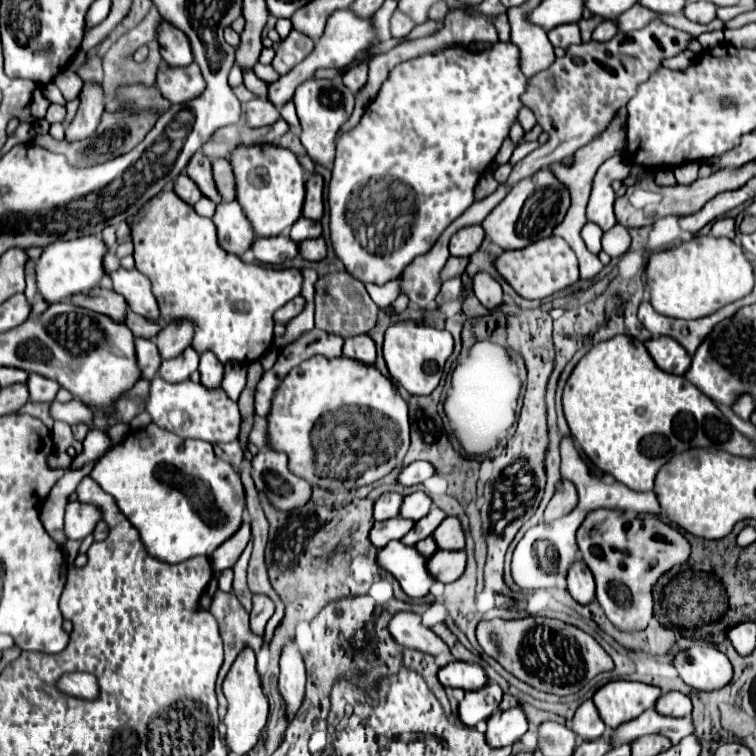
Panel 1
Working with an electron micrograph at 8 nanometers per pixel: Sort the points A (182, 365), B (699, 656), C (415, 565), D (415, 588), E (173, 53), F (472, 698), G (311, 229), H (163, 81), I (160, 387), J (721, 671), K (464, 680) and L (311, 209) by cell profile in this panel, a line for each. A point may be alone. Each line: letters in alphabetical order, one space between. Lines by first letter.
A
B J
C D
E
F
G
H
I
K
L

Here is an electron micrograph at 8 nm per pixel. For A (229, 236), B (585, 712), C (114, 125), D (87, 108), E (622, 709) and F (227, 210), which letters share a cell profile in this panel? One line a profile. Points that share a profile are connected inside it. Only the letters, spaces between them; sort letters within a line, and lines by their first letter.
A F
B
C
D
E

